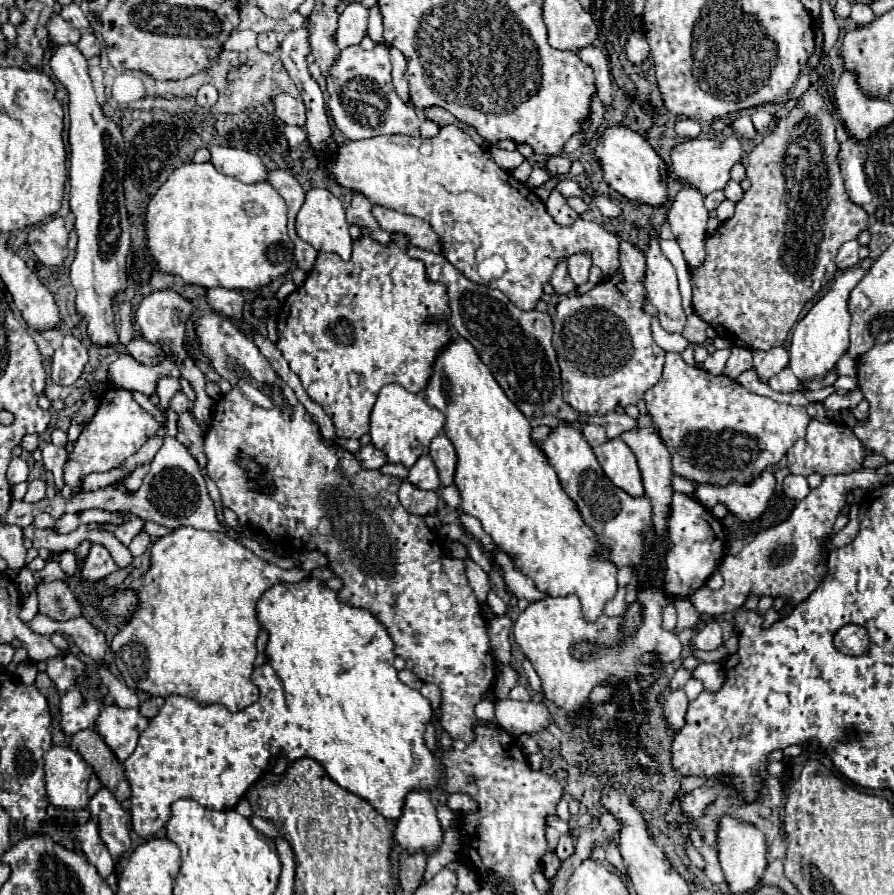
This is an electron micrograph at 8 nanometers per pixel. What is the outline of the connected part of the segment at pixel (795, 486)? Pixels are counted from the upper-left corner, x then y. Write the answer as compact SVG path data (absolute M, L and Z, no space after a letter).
M789 474L785 480L783 480L783 492L793 498L793 500L803 500L807 494L809 494L809 484L807 484L807 478L805 476L795 476L795 474Z

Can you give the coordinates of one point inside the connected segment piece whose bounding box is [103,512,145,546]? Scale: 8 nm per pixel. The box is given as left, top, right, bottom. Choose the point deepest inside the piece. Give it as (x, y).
(132, 525)

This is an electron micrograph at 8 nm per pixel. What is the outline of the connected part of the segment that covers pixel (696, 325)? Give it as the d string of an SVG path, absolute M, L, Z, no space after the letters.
M691 314L687 316L687 324L685 324L685 330L681 332L693 346L699 346L699 344L705 344L707 340L707 324L697 316L697 314Z

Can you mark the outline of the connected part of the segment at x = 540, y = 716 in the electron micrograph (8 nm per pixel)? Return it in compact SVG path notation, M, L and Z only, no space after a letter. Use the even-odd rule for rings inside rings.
M503 698L495 700L493 706L495 706L495 722L511 736L545 730L551 720L545 704L517 702L511 698Z

